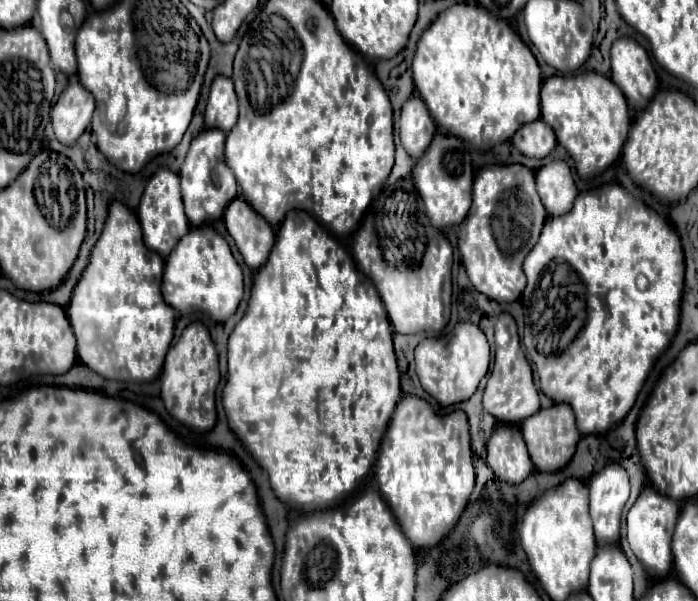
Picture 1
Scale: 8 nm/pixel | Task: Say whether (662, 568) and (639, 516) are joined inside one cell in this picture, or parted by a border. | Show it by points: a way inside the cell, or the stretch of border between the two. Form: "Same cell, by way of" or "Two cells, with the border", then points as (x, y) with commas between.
Same cell, by way of (649, 553), (637, 517)

